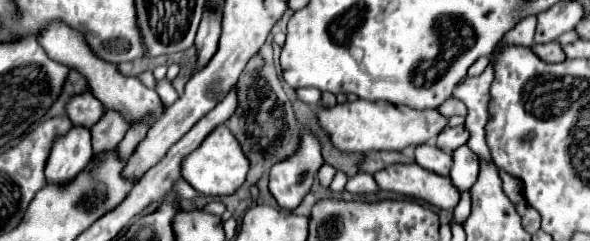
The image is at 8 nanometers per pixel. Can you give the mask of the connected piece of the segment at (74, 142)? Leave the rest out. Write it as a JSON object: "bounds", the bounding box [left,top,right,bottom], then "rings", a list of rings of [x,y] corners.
{"bounds":[44,126,92,184],"rings":[[[72,126],[66,134],[54,138],[50,156],[44,168],[46,180],[52,184],[64,184],[76,178],[92,160],[90,130],[84,126]]]}

